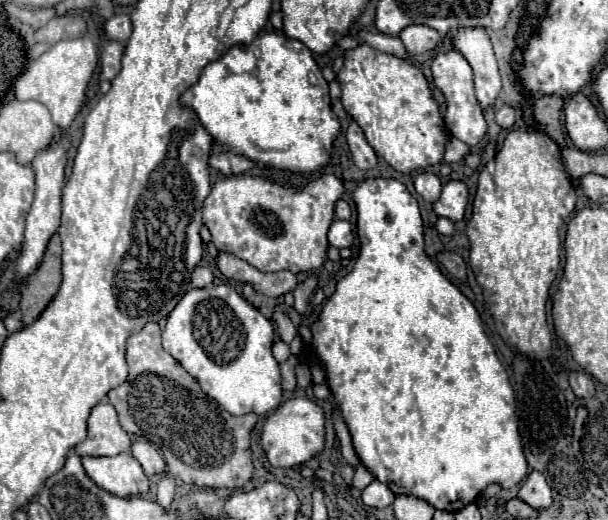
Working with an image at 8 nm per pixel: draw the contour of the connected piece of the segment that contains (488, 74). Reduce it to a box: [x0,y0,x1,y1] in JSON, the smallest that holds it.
[430,26,500,108]

